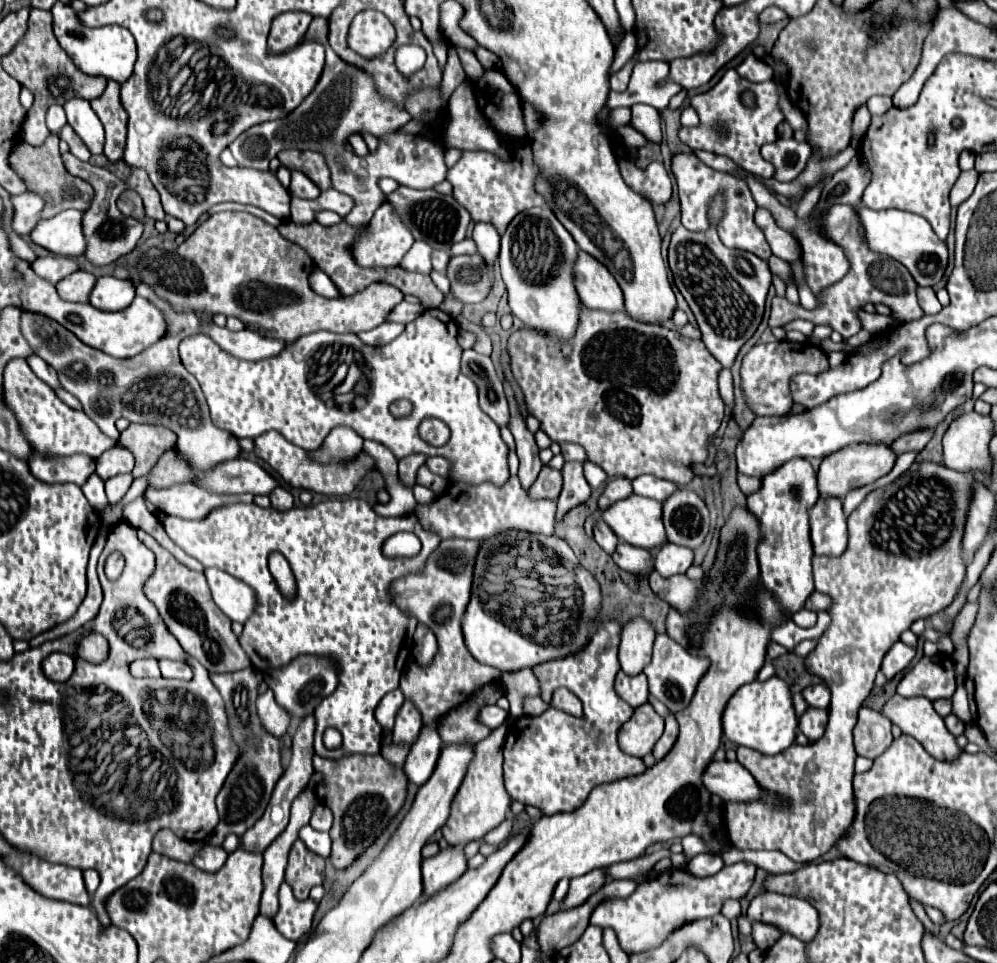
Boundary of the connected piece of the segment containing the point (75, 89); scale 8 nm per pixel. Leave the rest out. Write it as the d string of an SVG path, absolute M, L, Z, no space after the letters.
M35 8L29 16L27 36L23 36L23 40L17 44L15 52L11 52L9 56L3 58L3 68L21 86L29 88L35 94L35 102L33 102L33 106L29 110L29 116L25 120L25 126L23 126L23 140L33 144L33 146L39 146L49 136L49 130L45 126L47 106L65 104L71 98L93 100L93 98L103 94L105 84L107 84L107 80L103 76L89 76L75 66L75 62L67 56L67 52L63 52L63 48L55 40L51 12L49 10L39 10L39 8Z

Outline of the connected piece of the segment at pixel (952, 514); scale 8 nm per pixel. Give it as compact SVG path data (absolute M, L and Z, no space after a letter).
M913 462L911 468L907 472L903 472L891 486L887 488L881 488L881 490L875 490L871 492L865 502L849 516L847 524L849 524L849 546L847 546L847 552L839 558L831 558L831 556L815 556L813 558L813 576L815 576L815 590L817 592L823 592L823 594L829 594L833 598L833 606L829 610L831 614L831 626L825 630L825 634L819 638L819 644L817 648L807 656L807 668L821 676L825 680L825 684L829 686L831 690L831 706L829 706L829 724L827 724L827 730L823 734L821 740L817 742L811 742L811 744L799 745L793 743L787 752L779 752L775 756L763 756L761 752L757 750L751 750L751 748L745 748L745 746L739 746L737 748L737 760L739 764L743 764L753 776L755 780L767 788L767 790L775 790L779 796L787 798L791 802L791 810L773 810L769 808L767 804L763 802L749 802L749 804L737 804L737 802L727 802L725 804L725 824L727 824L727 832L729 832L729 840L735 848L749 848L749 850L779 850L783 852L785 856L789 856L793 862L813 862L815 858L823 856L833 844L835 840L851 826L851 820L855 816L855 798L853 798L853 774L855 774L855 748L853 748L853 728L855 728L855 722L857 722L857 712L863 704L863 700L869 696L871 688L873 688L873 682L875 682L875 674L877 670L881 668L881 660L887 652L887 648L891 648L891 644L895 644L895 640L899 640L901 632L907 630L915 620L919 618L929 618L933 616L935 612L941 612L945 610L953 598L957 596L959 592L959 586L965 578L965 562L963 562L963 554L961 554L961 542L963 542L963 532L965 532L965 522L967 522L967 514L969 514L969 506L971 506L971 500L973 500L973 486L975 484L981 484L971 472L957 472L957 470L951 470L943 464L937 464L937 462Z

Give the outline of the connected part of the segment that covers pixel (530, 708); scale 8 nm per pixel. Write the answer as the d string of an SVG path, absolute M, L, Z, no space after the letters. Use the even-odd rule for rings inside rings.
M531 698L531 700L527 700L527 704L525 704L525 715L539 716L543 714L547 708L549 708L549 706L547 706L541 698Z

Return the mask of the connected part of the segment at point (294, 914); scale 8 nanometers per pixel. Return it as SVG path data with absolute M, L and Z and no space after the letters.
M283 884L279 890L279 912L275 914L273 924L289 940L301 940L313 926L315 910L317 904L311 898L299 902L295 900L291 888Z

